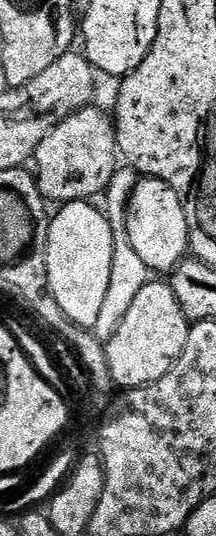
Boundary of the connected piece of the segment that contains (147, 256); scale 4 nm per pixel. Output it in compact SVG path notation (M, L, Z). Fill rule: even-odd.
M141 177L137 181L128 198L124 223L134 252L142 256L142 264L146 264L149 271L171 272L189 253L188 225L186 212L182 212L182 200L178 200L178 192L174 192L174 188L170 188L170 184L162 180Z

